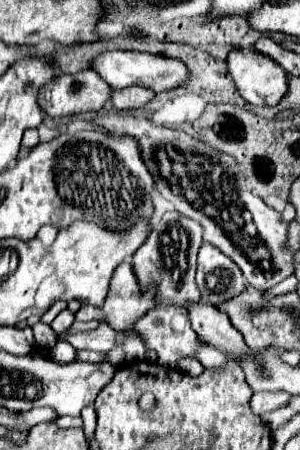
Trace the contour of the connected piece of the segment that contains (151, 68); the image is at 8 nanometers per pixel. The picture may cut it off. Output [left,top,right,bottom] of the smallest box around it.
[93,51,191,93]

